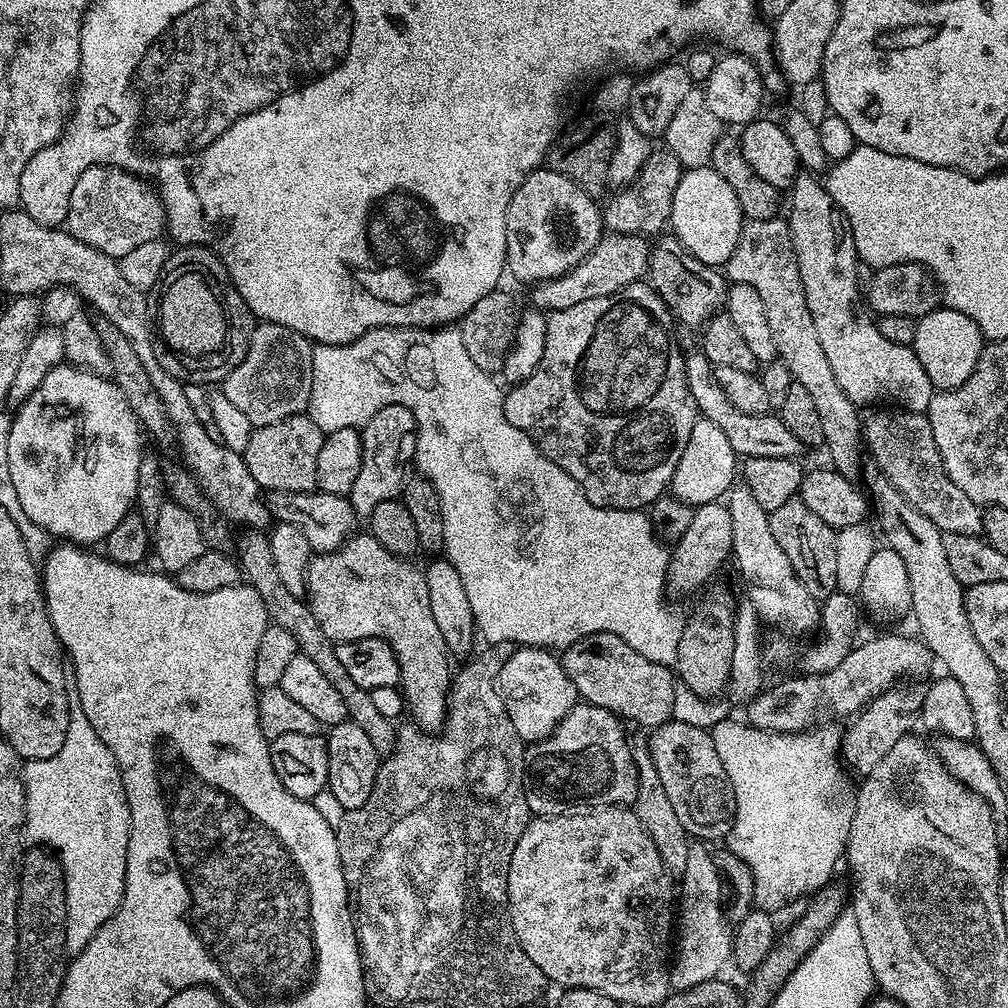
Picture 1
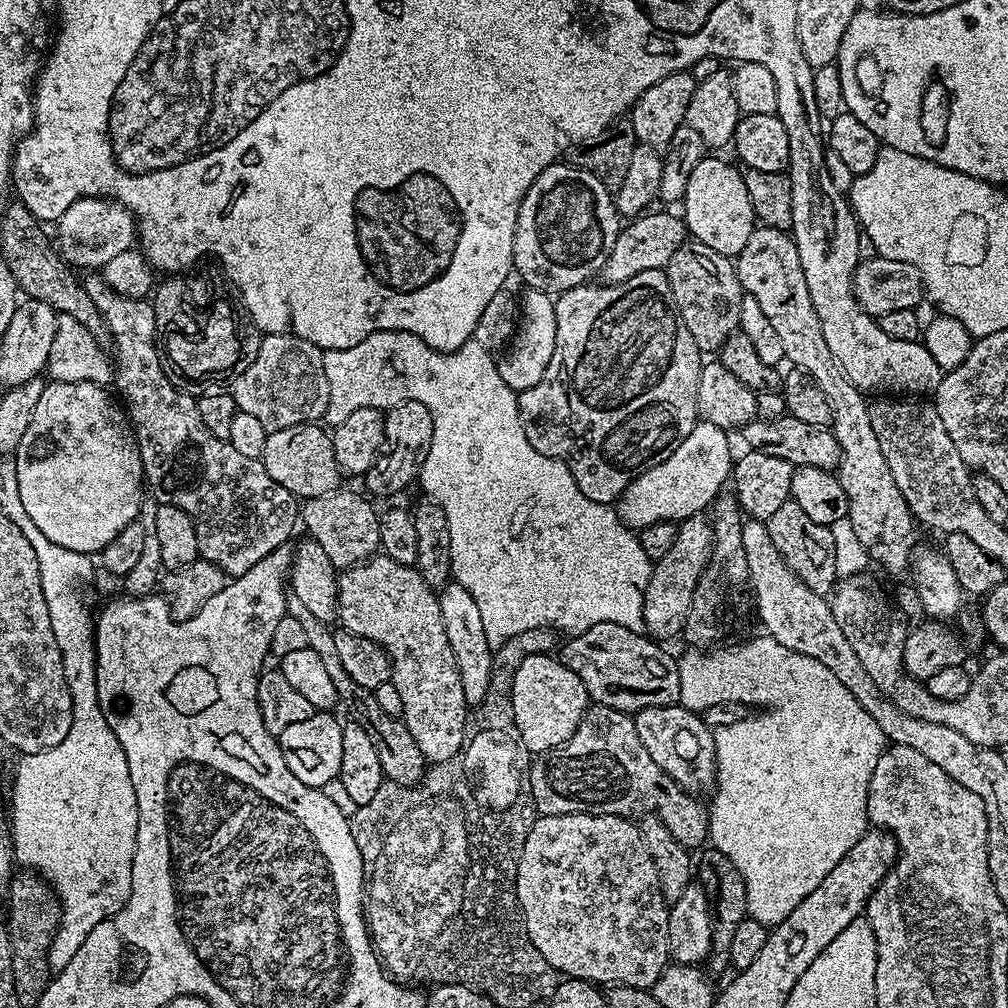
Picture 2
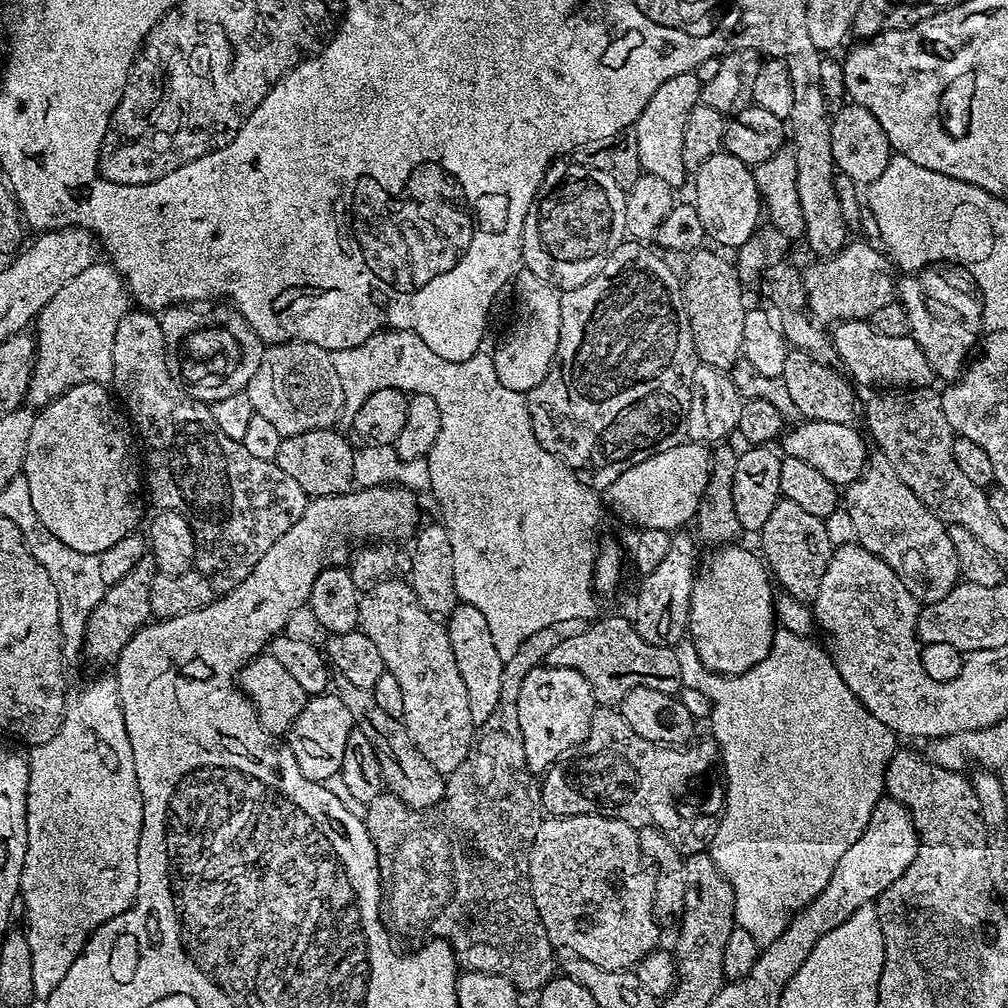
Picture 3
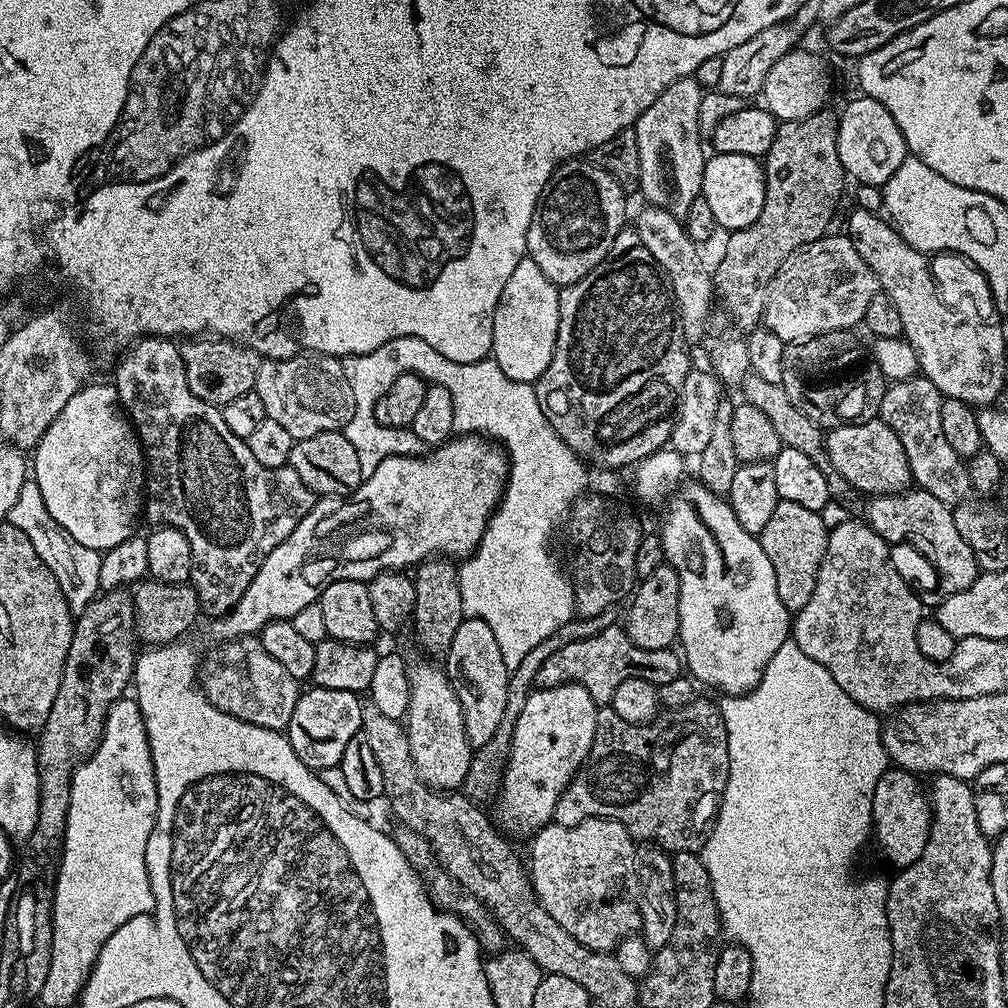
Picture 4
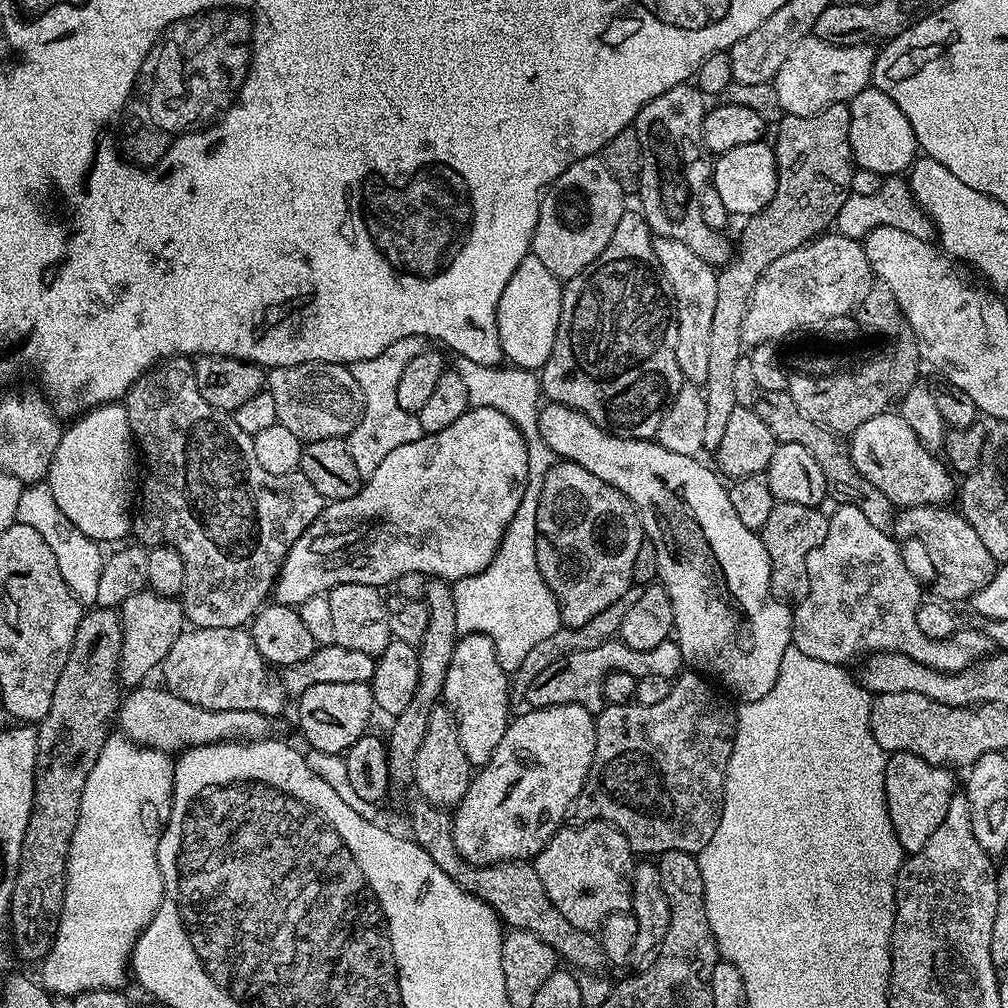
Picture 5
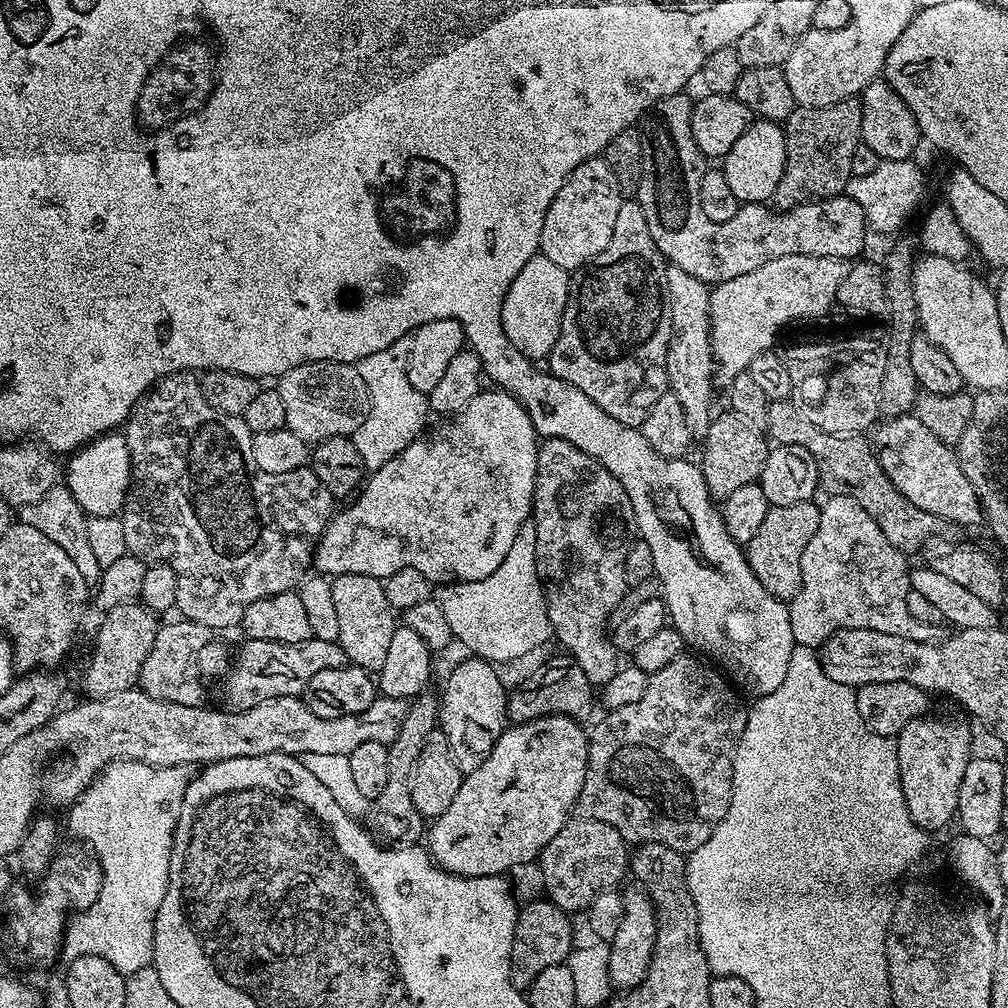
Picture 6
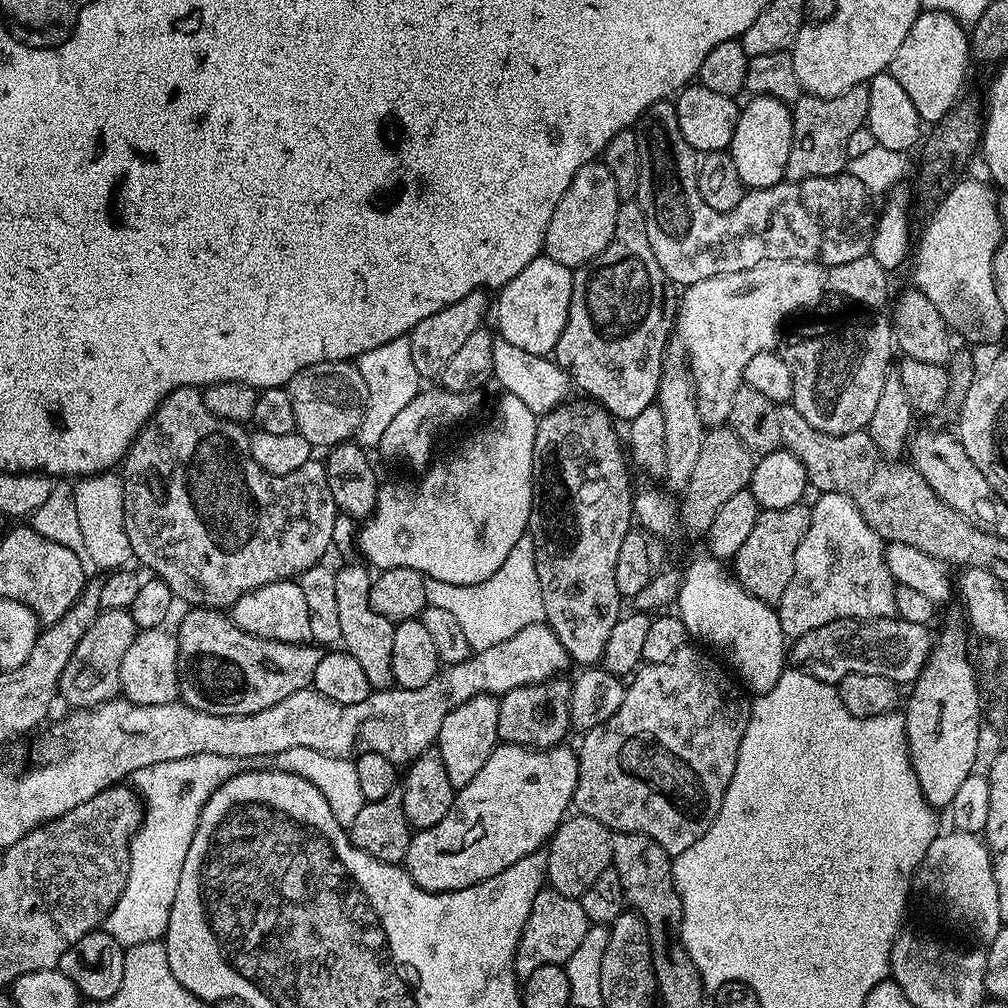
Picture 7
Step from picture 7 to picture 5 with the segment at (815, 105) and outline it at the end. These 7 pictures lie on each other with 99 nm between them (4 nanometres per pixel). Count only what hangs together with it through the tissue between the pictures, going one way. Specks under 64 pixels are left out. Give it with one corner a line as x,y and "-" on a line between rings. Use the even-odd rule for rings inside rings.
847,103
832,104
826,110
822,110
813,116
790,116
784,114
780,117
778,123
775,125
776,140
774,139
774,147
776,149
776,189
774,190
774,198
770,198
770,202
766,205
761,212
756,212
752,216
747,217
744,229
740,232
740,245
737,243
734,248
734,255
729,259
728,263
723,265
717,271
716,281
718,282
718,299
714,302
714,322
710,326
710,359
706,374
708,377
704,379
702,385
704,390
704,397
706,398
706,431
702,442
705,449
715,450
718,442
722,442
722,434
726,431
726,425
730,414
734,414
734,410
738,406
736,403
736,395
734,394
734,366
738,366
738,358
742,354
742,341
740,334
742,332
742,322
746,318
746,310
748,309
748,299
752,296
754,286
758,282
758,278
770,266
770,262
774,262
778,258
782,258
782,254
786,254
795,248
801,248
803,244
807,244
816,239
817,236
827,233
829,229
835,225
836,216
842,208
842,204
846,202
849,193
851,193
851,176
854,171
854,161
852,156
850,144
850,110

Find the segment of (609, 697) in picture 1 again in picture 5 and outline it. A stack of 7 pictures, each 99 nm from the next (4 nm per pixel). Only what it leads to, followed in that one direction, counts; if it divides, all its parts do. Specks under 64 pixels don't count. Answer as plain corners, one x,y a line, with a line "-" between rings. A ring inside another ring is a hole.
617,638
602,642
602,646
594,646
594,650
578,650
574,654
566,654
550,662
550,666
546,666
546,670
541,670
535,676
534,682
530,682
523,699
528,703
529,709
577,704
586,711
596,714
602,707
604,677
609,676
610,673
625,672
637,678
653,676
672,680
680,675
684,667
682,650
675,639
669,638
658,642
654,650
634,650

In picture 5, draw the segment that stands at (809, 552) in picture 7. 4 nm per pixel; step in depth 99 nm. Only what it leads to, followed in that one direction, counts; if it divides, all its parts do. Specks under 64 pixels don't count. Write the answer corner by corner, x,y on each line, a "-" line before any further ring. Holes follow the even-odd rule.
847,502
839,505
837,513
828,518
826,538
806,558
810,590
792,608
791,647
818,658
818,662
841,666
855,656
897,652
953,674
972,667
993,651
992,641
979,627
961,627
945,640
922,634
916,617
922,603
920,584
895,542
888,532
873,526
858,506

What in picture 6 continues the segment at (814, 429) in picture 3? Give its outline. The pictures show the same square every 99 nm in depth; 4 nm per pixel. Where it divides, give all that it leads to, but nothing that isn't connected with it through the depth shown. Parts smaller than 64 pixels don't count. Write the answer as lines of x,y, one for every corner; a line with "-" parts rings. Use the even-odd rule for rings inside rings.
915,414
894,416
883,423
875,429
876,456
890,482
894,482
896,489
907,500
914,502
918,510
926,510
949,525
976,524
984,520
984,509
980,507
978,494
974,486
970,486
970,478
962,474
960,457
949,445
930,434

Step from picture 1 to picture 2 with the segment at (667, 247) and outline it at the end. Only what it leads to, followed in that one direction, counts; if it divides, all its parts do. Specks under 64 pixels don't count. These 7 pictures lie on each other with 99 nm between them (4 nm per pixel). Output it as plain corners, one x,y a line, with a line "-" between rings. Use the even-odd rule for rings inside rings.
686,242
674,250
674,258
670,258
666,271
672,300
686,330
690,330
690,338
694,338
701,353
719,353
722,342
739,329
742,298
746,294
740,285
735,263
710,250
710,246

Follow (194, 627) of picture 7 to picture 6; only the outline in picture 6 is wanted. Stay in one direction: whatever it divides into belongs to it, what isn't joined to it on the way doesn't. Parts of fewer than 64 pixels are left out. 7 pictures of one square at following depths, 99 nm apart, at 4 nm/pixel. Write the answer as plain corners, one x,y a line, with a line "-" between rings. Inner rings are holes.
313,638
306,642
286,644
245,639
243,643
224,684
227,707
237,712
264,704
270,698
300,696
314,674
322,670
338,670
348,664
342,646
334,640

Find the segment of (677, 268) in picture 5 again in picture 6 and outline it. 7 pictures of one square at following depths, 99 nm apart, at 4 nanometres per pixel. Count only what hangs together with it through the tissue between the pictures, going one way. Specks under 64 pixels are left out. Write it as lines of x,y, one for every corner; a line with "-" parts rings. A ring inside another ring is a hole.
666,267
666,286
668,287
668,305
672,319
670,346
666,354
666,374
668,387
686,414
692,431
703,434
708,430
708,422
714,415
712,408
712,384
714,385
714,361
712,358
712,330
708,326
709,285
686,274
686,270

